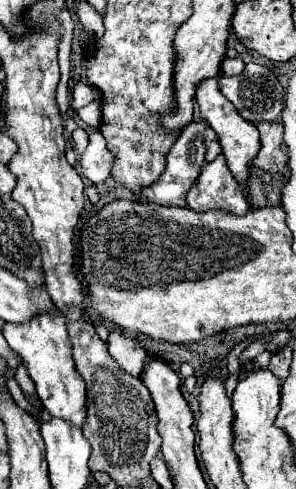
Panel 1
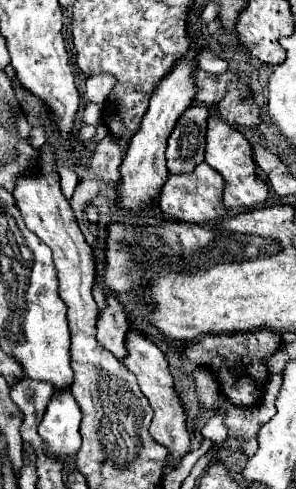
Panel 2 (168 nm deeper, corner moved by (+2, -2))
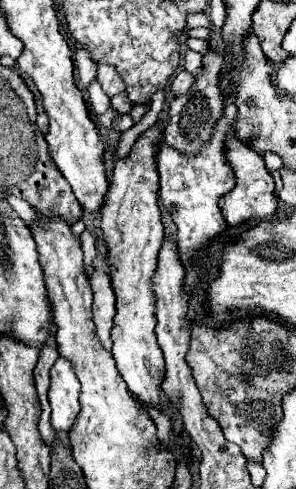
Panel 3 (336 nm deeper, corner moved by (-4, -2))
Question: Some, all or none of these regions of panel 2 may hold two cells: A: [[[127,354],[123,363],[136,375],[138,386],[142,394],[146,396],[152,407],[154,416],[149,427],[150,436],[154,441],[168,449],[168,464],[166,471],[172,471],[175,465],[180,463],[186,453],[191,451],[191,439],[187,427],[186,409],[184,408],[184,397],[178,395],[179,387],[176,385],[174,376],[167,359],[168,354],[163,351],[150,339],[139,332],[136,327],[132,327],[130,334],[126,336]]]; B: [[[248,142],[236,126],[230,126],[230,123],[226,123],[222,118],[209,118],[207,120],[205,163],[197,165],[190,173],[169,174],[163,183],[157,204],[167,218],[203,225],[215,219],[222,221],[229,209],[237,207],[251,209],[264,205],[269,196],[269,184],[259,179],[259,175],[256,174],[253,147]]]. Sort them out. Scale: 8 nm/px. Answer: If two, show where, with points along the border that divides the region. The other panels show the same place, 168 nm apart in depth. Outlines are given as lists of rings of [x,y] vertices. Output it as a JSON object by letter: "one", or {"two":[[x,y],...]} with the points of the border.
{"A":"one","B":{"two":[[205,163],[207,162],[223,179],[222,202],[228,209]]}}

